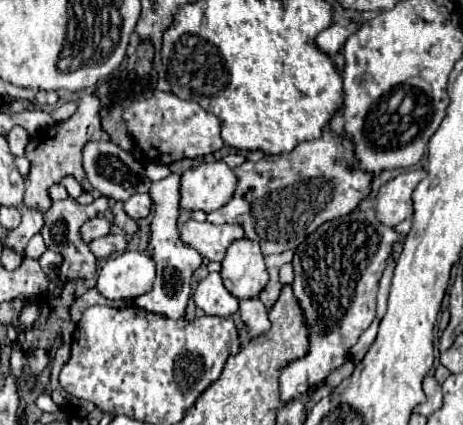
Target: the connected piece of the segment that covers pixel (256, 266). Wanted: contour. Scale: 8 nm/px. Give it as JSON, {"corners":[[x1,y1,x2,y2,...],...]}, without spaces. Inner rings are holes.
{"corners":[[239,239,231,243,221,265,223,283,239,301,259,297,269,281,265,257,259,245,255,245,251,239]]}

